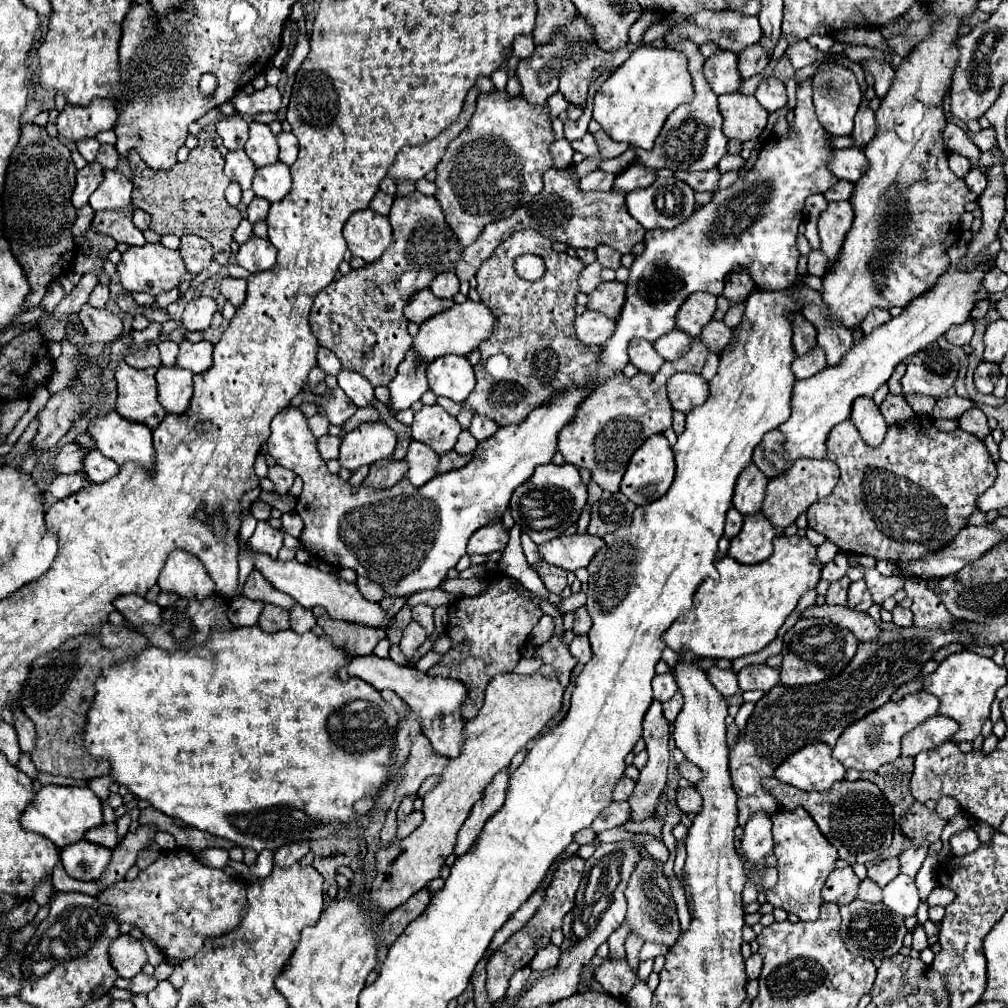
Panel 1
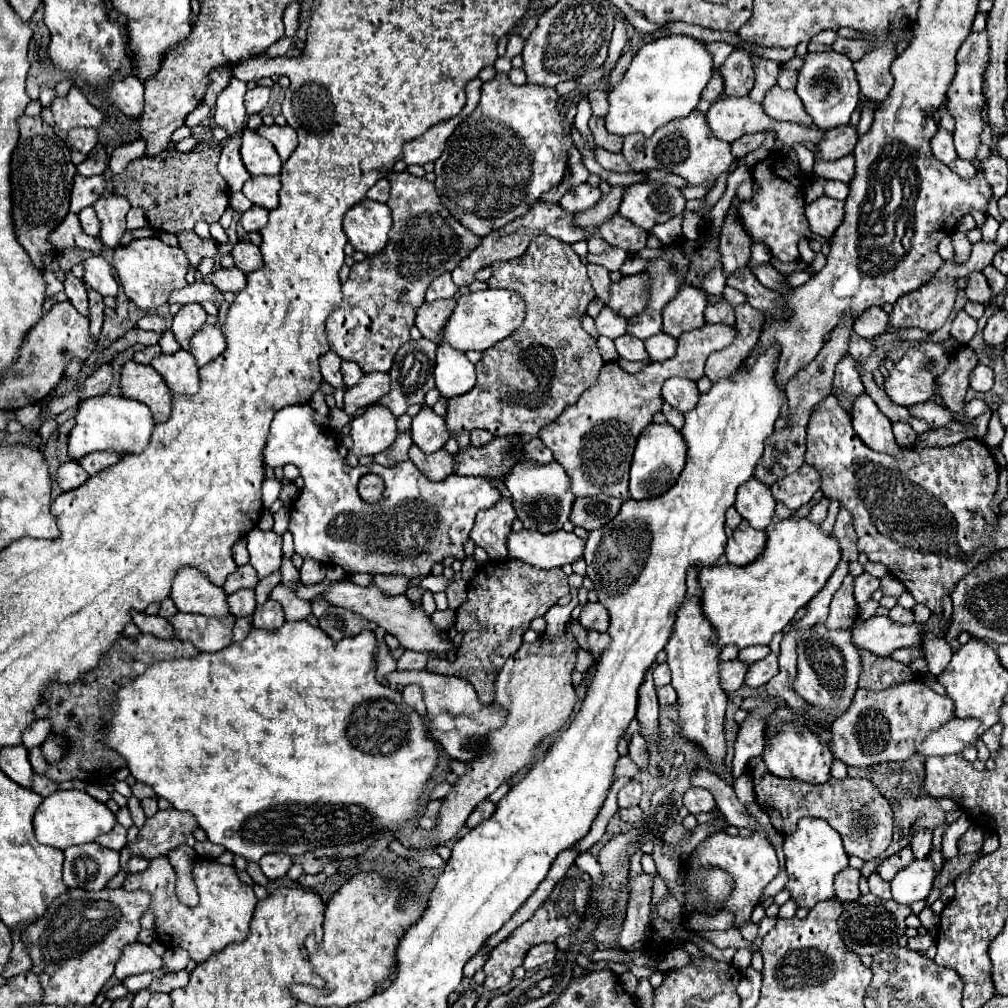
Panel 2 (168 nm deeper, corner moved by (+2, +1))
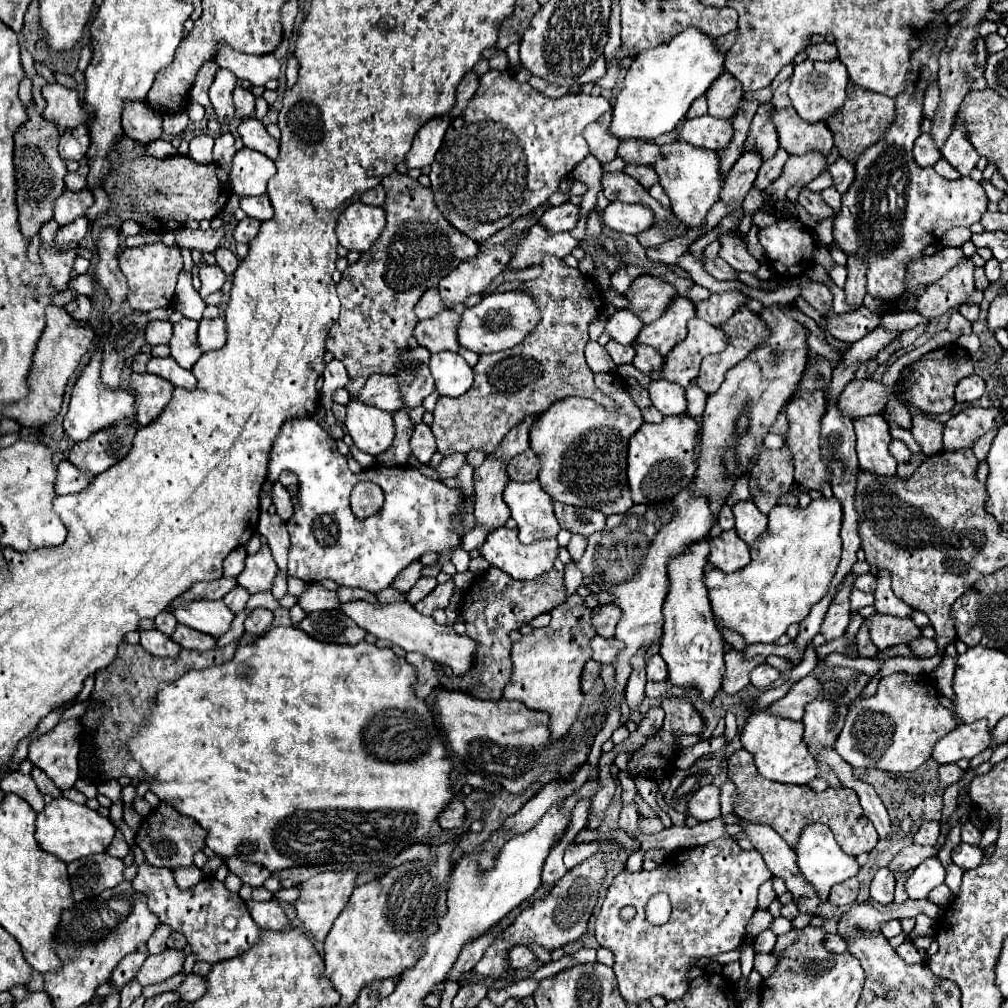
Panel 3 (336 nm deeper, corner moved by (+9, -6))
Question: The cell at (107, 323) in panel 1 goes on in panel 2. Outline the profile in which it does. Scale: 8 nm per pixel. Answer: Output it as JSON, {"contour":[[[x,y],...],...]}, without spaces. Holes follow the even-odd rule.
{"contour":[[[64,272],[64,294],[68,296],[68,300],[74,304],[74,308],[88,316],[88,304],[86,304],[86,288],[84,288],[84,282],[78,280],[72,272]]]}

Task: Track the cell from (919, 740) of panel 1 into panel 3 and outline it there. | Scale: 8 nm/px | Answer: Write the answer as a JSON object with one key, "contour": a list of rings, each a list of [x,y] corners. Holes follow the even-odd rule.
{"contour":[[[983,719],[975,723],[961,723],[935,743],[931,757],[941,765],[957,763],[959,759],[973,759],[975,755],[985,751],[989,743],[991,733]]]}

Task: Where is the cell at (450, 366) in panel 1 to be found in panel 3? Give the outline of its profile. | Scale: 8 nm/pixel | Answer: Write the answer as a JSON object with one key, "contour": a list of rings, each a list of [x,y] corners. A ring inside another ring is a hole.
{"contour":[[[453,351],[431,355],[429,369],[435,379],[435,389],[443,397],[459,397],[469,391],[473,383],[473,369],[459,353]]]}

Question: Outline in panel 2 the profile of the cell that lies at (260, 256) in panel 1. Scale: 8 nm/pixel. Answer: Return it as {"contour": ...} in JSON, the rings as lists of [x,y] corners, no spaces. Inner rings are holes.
{"contour":[[[238,242],[230,254],[234,258],[236,268],[240,268],[244,274],[262,268],[262,254],[252,242]]]}

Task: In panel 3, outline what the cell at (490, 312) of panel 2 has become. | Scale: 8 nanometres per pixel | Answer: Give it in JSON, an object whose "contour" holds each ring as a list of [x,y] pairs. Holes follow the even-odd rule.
{"contour":[[[517,291],[491,293],[485,295],[477,305],[467,307],[461,313],[461,321],[457,325],[457,341],[461,347],[479,355],[505,351],[521,343],[537,321],[539,321],[539,309],[535,307],[531,295],[517,293]]]}

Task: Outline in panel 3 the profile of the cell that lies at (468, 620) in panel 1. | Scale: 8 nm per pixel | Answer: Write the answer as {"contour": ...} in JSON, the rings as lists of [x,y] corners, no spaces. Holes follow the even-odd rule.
{"contour":[[[489,567],[481,577],[477,577],[469,589],[463,591],[461,615],[465,619],[467,635],[477,643],[475,651],[475,667],[467,675],[447,677],[443,671],[437,671],[437,679],[445,689],[463,691],[477,699],[499,701],[501,691],[511,677],[511,639],[509,633],[519,629],[523,623],[529,623],[533,617],[555,609],[559,603],[567,599],[563,573],[551,571],[543,575],[543,579],[535,581],[517,581],[511,579],[505,571],[497,567]]]}

